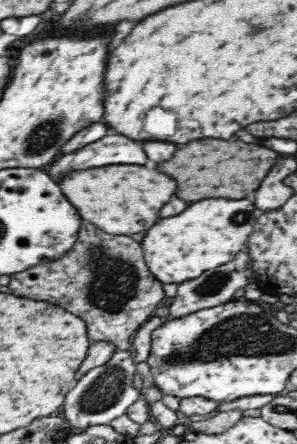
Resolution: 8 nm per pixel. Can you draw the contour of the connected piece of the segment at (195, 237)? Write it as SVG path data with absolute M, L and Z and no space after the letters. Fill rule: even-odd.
M206 199L192 203L176 217L160 219L142 239L142 249L146 253L144 258L150 273L163 284L179 284L202 275L208 269L234 261L234 257L246 249L260 213L253 199Z

